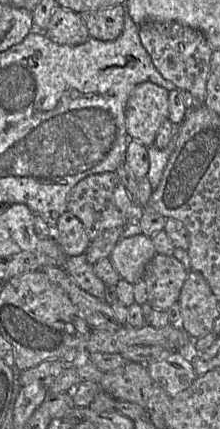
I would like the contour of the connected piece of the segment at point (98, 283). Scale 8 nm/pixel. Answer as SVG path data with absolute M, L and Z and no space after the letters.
M85 253L68 257L63 269L82 290L104 301L105 284L94 273L93 264L88 262Z

